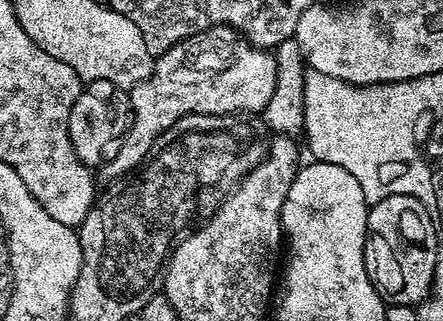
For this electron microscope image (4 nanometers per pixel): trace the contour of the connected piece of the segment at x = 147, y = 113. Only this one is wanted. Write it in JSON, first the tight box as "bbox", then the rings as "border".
{"bbox":[99,26,275,182],"border":[[[228,26],[200,32],[178,42],[163,55],[155,57],[150,78],[131,88],[133,124],[129,126],[120,149],[111,153],[112,161],[99,169],[99,179],[111,182],[139,169],[149,159],[153,151],[152,143],[167,128],[174,127],[183,116],[228,116],[231,112],[263,113],[274,92],[275,80],[275,55],[248,43],[247,39],[241,38]]]}

